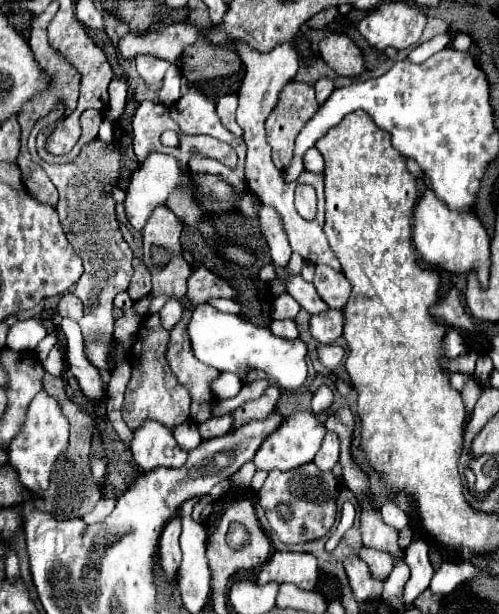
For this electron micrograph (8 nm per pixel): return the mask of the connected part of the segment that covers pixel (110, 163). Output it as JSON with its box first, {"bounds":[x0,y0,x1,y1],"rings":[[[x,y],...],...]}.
{"bounds":[29,126,133,344],"rings":[[[37,126],[31,130],[29,150],[33,154],[33,160],[43,166],[45,174],[51,178],[51,182],[59,192],[59,202],[55,208],[59,212],[61,226],[71,246],[77,250],[77,254],[81,254],[85,266],[83,276],[75,284],[75,294],[81,298],[85,306],[85,316],[79,320],[85,344],[109,342],[113,336],[113,322],[115,322],[113,298],[119,292],[127,290],[129,280],[133,276],[133,266],[131,266],[133,252],[121,236],[115,214],[115,200],[109,194],[109,190],[119,186],[119,176],[121,176],[119,146],[115,140],[111,144],[105,144],[99,138],[93,138],[91,144],[83,146],[81,152],[71,162],[47,164],[39,158],[35,150],[35,136],[37,136]]]}

